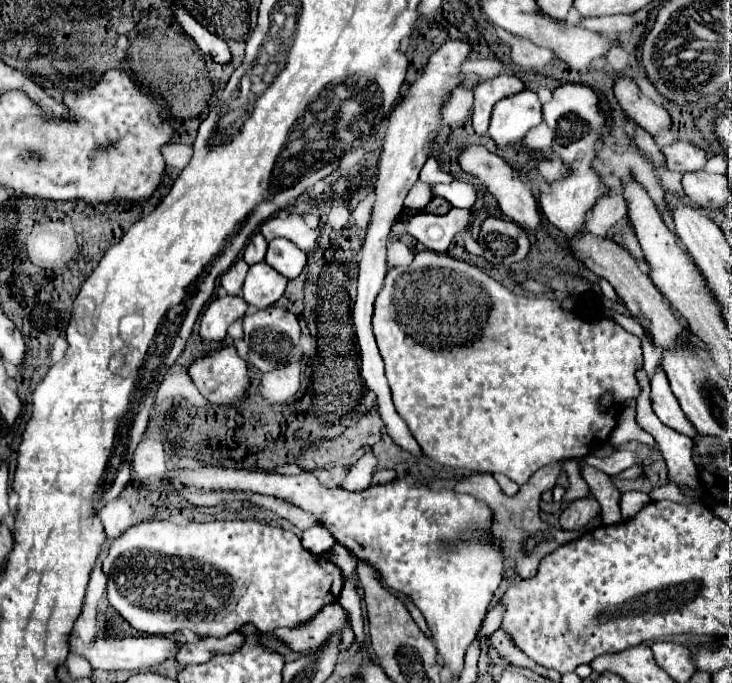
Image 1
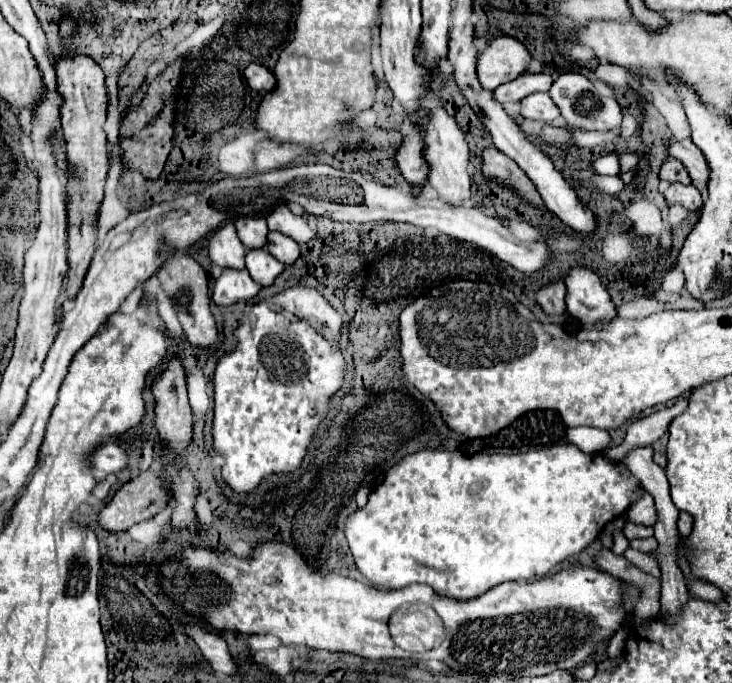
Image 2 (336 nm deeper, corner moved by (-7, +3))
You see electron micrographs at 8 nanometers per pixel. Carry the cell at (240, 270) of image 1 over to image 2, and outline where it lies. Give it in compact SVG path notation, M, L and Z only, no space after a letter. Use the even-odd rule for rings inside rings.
M226 222L214 232L208 244L208 252L210 260L216 262L220 268L236 268L236 270L244 268L246 248L236 234L234 222Z

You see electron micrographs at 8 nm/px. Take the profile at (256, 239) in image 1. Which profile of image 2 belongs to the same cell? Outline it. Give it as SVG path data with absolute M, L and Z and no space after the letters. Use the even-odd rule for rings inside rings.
M246 216L246 218L236 218L236 230L238 238L246 248L262 248L266 244L266 218L262 216Z

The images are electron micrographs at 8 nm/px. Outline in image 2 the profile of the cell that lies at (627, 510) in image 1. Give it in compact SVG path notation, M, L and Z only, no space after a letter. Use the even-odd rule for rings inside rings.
M626 522L626 528L624 528L624 536L628 540L634 540L634 538L646 538L646 536L652 536L654 530L650 526L638 526L638 524L632 524L632 522Z

